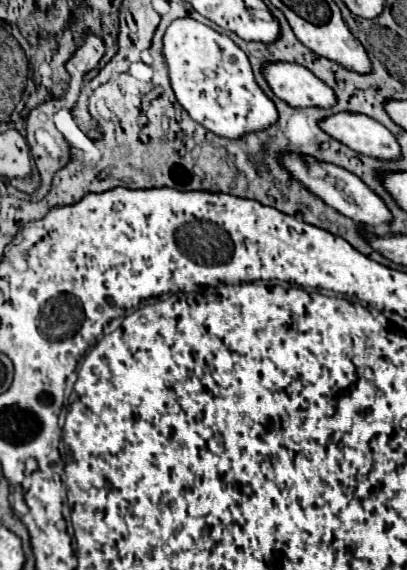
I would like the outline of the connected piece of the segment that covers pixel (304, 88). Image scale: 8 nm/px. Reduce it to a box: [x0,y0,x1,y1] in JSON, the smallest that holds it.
[264,63,336,109]

